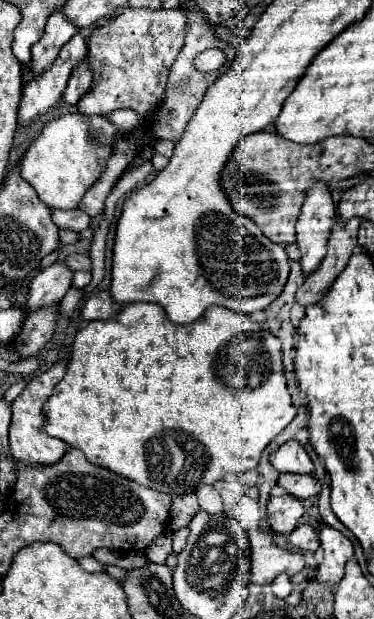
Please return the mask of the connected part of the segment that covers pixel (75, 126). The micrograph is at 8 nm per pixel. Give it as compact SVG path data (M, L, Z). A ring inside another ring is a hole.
M80 112L64 114L44 126L40 136L26 148L18 160L20 176L36 190L48 208L76 208L84 192L100 178L112 144L120 132L102 116L86 116Z

